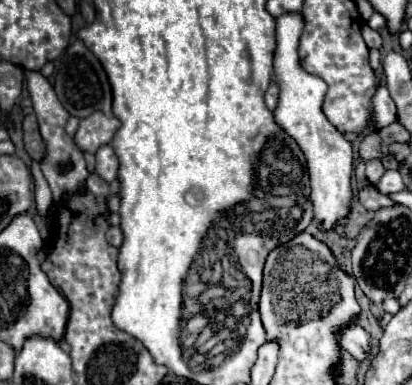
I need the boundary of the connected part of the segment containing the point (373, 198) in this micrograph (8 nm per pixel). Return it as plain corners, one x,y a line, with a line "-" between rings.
365,185
363,189
359,189
359,201
363,207
367,209
379,209
379,207
387,207
387,205
395,205
389,197
379,195
375,189
371,189
371,185

